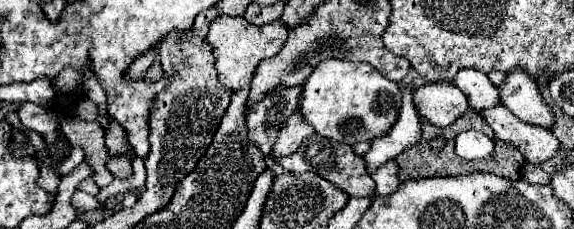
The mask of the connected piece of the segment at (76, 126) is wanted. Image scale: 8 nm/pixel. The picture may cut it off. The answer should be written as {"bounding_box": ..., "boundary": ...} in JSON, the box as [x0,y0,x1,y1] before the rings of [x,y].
{"bounding_box":[62,117,114,187],"boundary":[[[66,117],[62,121],[62,129],[72,147],[84,149],[84,161],[92,169],[92,181],[98,187],[106,187],[114,175],[108,171],[106,163],[110,159],[108,149],[104,145],[104,129],[100,123],[88,123],[78,117]]]}

